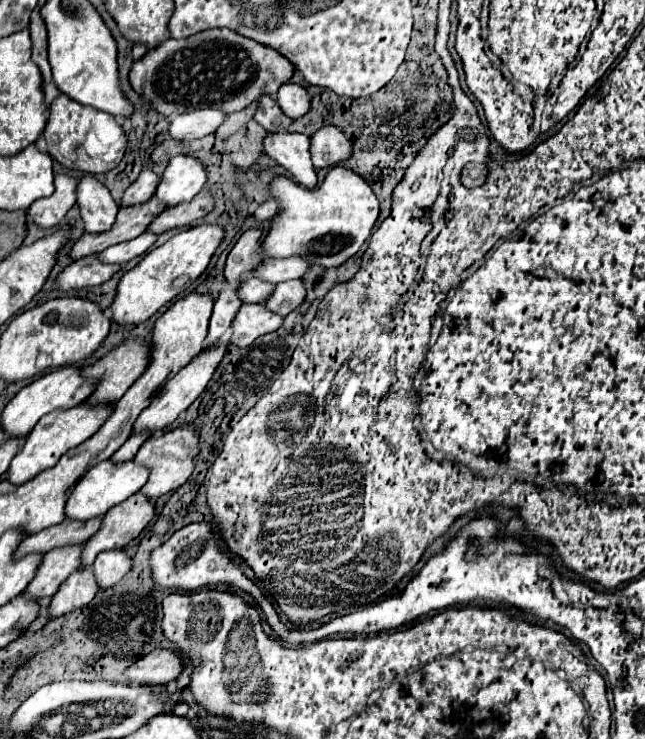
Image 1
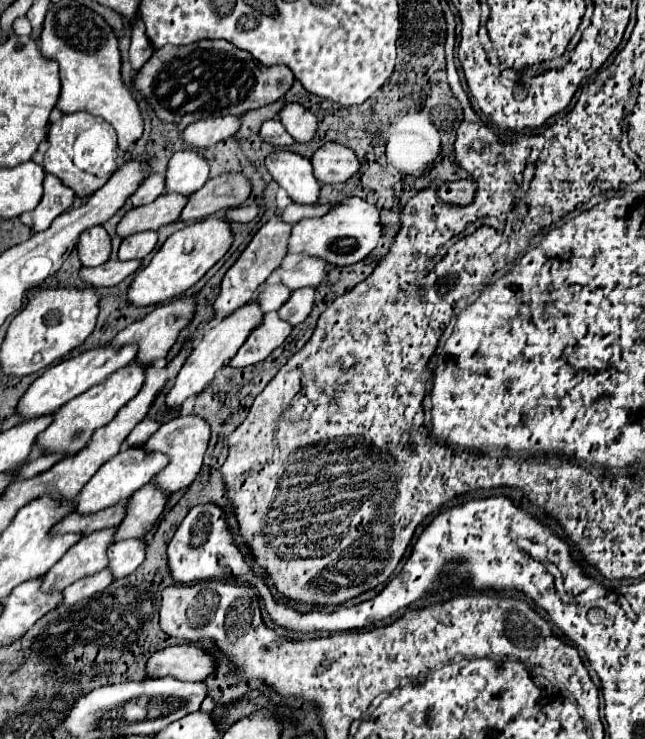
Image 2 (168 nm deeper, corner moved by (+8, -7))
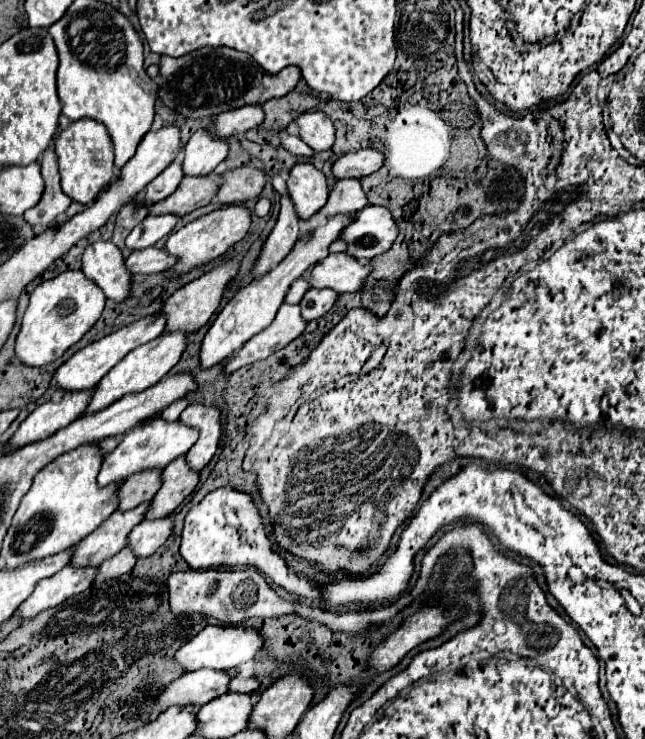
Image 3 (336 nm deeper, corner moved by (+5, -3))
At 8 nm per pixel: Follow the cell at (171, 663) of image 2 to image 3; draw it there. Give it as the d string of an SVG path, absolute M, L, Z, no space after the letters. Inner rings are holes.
M206 626L202 632L198 632L192 640L188 640L178 652L176 660L184 666L184 670L200 670L200 668L212 668L218 672L228 672L232 668L238 668L240 664L252 660L262 646L262 638L252 628L236 628L236 626Z

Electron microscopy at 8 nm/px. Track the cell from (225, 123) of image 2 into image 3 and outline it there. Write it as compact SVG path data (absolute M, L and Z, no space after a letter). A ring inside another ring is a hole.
M260 104L228 110L228 112L222 112L214 120L214 134L218 138L230 138L236 134L244 134L246 130L260 126L262 120L264 120L264 112Z

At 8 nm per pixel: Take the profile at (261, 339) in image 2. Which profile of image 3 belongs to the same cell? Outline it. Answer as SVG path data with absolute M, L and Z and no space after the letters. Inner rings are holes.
M282 304L274 322L262 330L258 336L252 336L246 342L246 348L240 348L224 366L222 374L228 376L234 370L264 360L270 354L282 350L286 344L290 344L294 338L298 338L306 328L306 322L300 316L300 306L290 306L290 304Z

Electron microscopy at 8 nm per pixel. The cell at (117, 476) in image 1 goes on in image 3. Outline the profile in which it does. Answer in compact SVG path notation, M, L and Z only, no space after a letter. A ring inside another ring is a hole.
M156 418L150 424L138 426L134 430L130 430L128 434L124 434L122 442L118 444L118 448L110 454L106 454L104 462L102 462L102 470L98 474L98 486L110 486L110 484L120 484L126 478L130 478L132 474L144 472L144 470L162 470L166 468L166 464L170 464L174 458L186 454L194 440L198 440L198 432L194 428L186 428L180 422L164 422L162 418Z

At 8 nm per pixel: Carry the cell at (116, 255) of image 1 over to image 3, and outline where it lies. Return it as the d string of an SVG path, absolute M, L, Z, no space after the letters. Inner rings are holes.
M146 216L126 238L130 250L142 250L146 246L156 246L164 236L168 236L178 222L178 216Z

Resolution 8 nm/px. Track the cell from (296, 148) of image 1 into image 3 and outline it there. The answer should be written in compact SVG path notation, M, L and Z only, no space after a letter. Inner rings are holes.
M296 162L288 176L288 192L300 218L310 218L328 200L326 176L310 162Z

